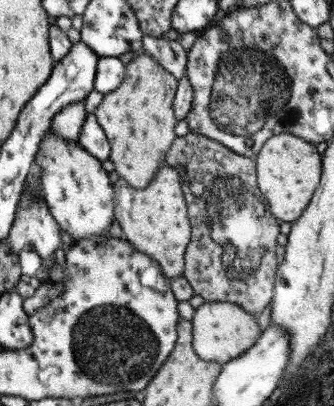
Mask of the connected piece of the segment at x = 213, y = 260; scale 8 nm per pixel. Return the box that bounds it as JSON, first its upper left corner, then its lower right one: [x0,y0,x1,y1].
[164,132,280,316]

